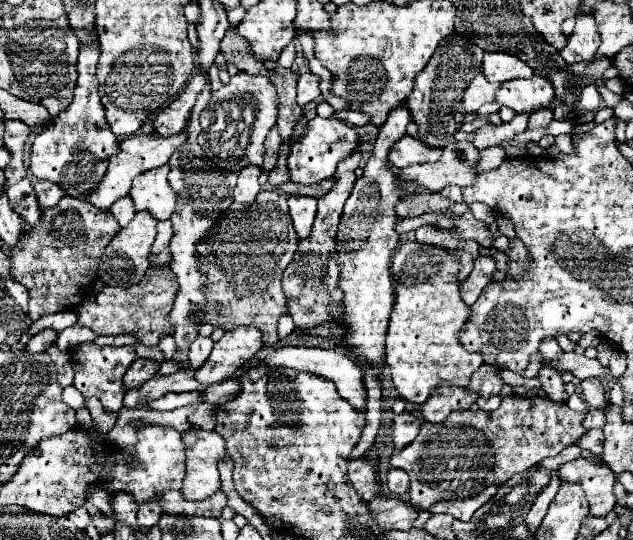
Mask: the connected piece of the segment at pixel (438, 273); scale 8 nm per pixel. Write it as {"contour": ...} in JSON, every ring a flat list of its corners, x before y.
{"contour":[[418,241,402,243,392,257,396,307,384,345,394,387,406,401,422,405,442,381,466,387,470,375,482,365,482,355,468,353,458,341,458,333,470,315,470,307,460,299,460,283,454,279,458,269,460,261,452,251]]}

